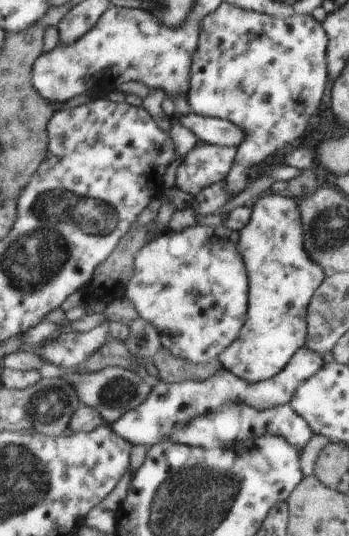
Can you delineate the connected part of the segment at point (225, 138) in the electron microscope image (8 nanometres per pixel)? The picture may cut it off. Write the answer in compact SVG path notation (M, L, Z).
M191 112L180 119L180 123L202 142L239 147L244 140L244 131L230 121L210 118Z

